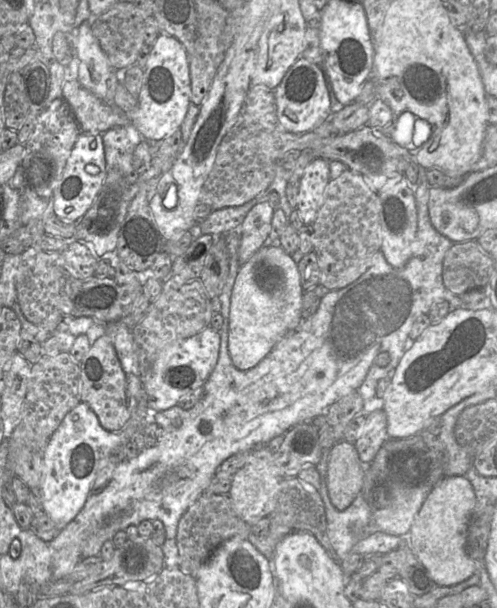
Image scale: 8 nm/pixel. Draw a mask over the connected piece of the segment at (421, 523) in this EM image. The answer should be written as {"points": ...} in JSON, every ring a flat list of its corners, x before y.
{"points":[[444,476,430,490,408,533,408,544,438,586,451,586,475,573,466,551,467,527,475,493,465,476]]}

